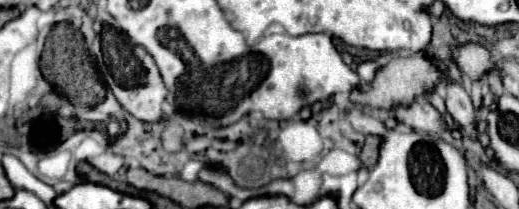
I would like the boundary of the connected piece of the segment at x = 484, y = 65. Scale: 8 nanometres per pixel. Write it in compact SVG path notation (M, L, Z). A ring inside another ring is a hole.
M465 44L459 48L457 66L473 80L481 78L493 68L493 62L489 60L489 52L481 44Z

